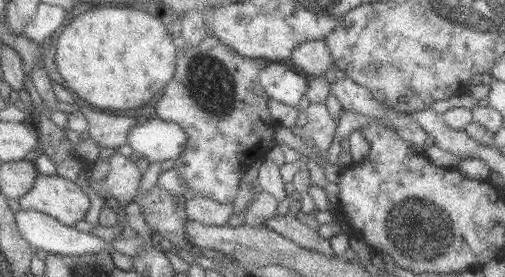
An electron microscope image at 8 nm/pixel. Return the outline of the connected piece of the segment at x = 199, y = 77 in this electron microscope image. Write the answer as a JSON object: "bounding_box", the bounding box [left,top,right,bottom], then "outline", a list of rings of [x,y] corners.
{"bounding_box":[154,35,276,204],"outline":[[[207,35],[201,43],[193,47],[179,44],[176,50],[177,68],[169,80],[163,96],[155,102],[154,114],[157,118],[178,124],[188,136],[186,147],[174,160],[173,170],[179,172],[179,178],[188,188],[187,196],[207,197],[221,204],[235,200],[235,192],[242,172],[252,159],[260,159],[276,145],[273,131],[276,122],[269,116],[268,98],[259,84],[259,71],[268,66],[263,58],[245,58],[237,55],[233,49],[223,45],[217,39]]]}

